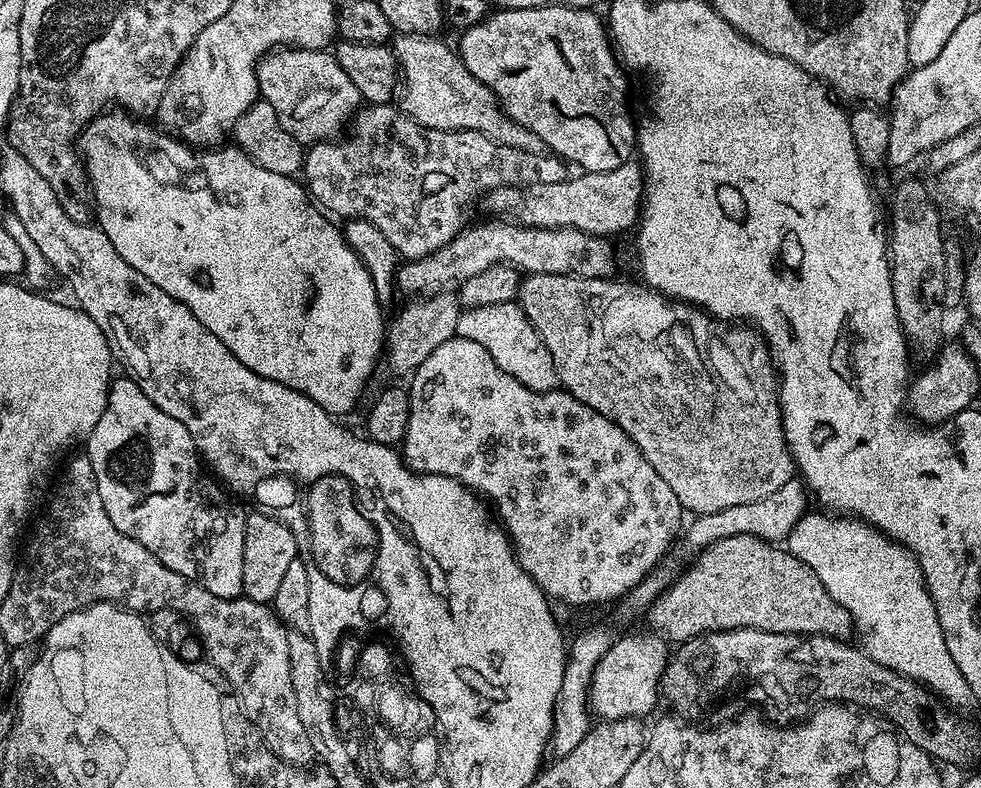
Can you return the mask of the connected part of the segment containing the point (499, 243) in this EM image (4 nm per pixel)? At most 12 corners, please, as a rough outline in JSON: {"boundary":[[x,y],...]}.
{"boundary":[[494,220],[401,263],[408,298],[456,290],[495,264],[612,278],[611,239]]}

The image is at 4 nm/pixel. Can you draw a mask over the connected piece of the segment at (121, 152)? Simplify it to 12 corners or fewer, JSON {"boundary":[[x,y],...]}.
{"boundary":[[123,110],[95,223],[254,374],[333,417],[386,348],[299,179]]}

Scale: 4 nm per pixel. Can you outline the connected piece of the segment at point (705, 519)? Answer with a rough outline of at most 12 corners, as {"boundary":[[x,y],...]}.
{"boundary":[[805,485],[786,486],[683,529],[695,554],[722,538],[750,534],[787,541],[809,511]]}

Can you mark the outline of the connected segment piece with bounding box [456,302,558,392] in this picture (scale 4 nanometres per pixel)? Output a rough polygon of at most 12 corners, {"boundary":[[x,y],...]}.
{"boundary":[[519,303],[464,308],[456,335],[551,392],[550,350]]}

